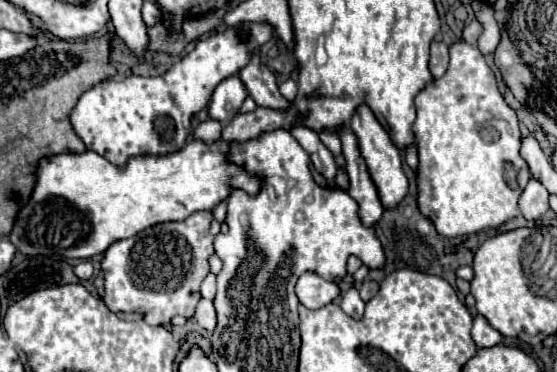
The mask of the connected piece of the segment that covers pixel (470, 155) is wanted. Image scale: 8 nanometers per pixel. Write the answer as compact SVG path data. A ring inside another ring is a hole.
M475 19L469 21L463 29L463 41L453 43L449 49L451 63L449 63L447 73L435 79L431 85L427 85L415 97L417 119L413 123L413 133L415 133L417 149L419 149L419 175L417 175L419 209L425 217L429 217L435 223L437 233L443 237L471 235L471 233L477 233L489 227L499 227L507 223L509 219L517 217L519 215L517 199L523 193L527 181L531 179L529 167L519 153L521 133L519 133L517 115L503 101L503 95L497 89L495 75L491 67L485 63L481 51L477 49L479 35L481 35L481 25ZM475 55L477 55L477 65L483 65L481 77L473 73ZM455 81L463 81L463 89L457 91Z

